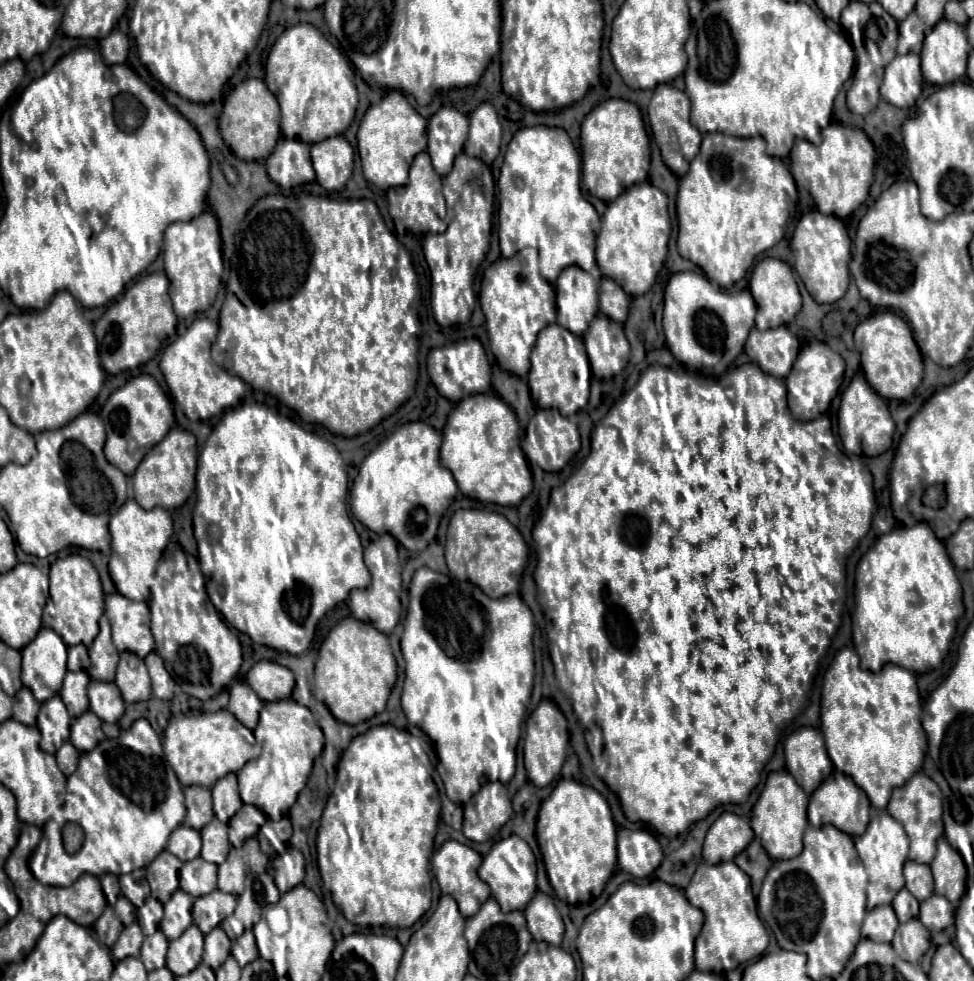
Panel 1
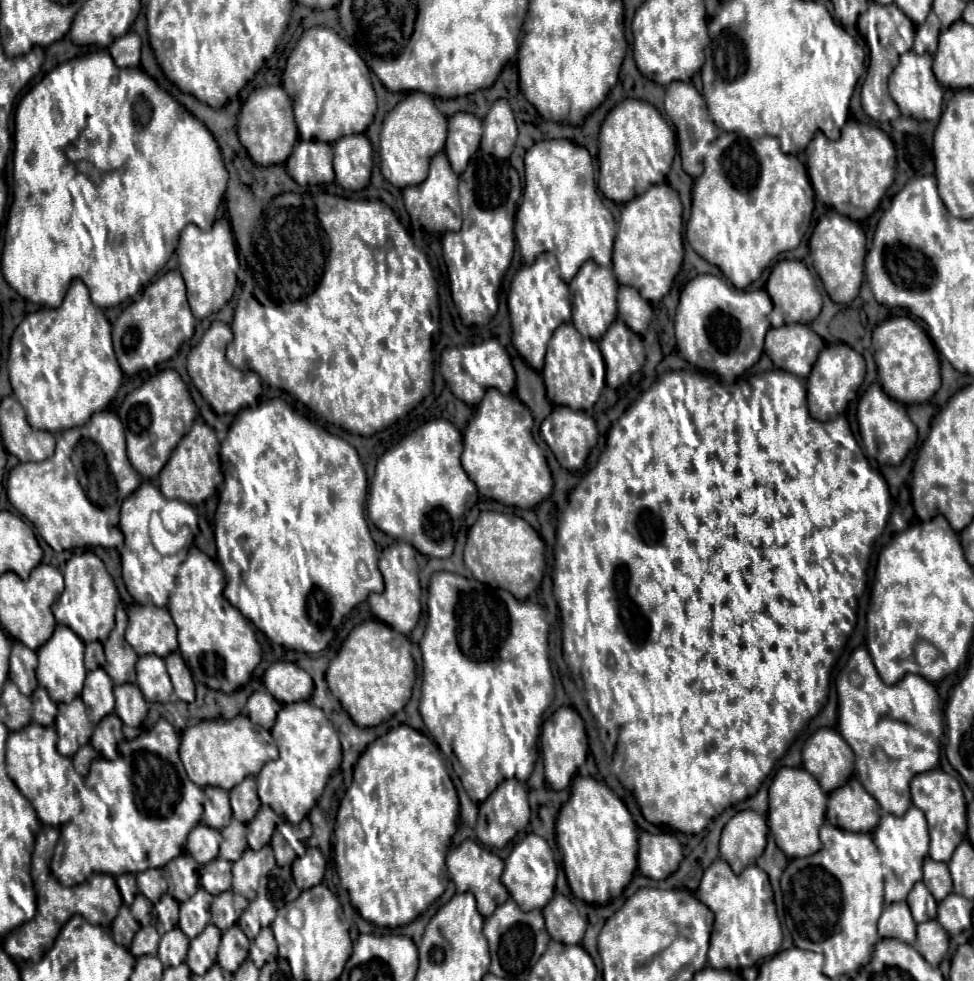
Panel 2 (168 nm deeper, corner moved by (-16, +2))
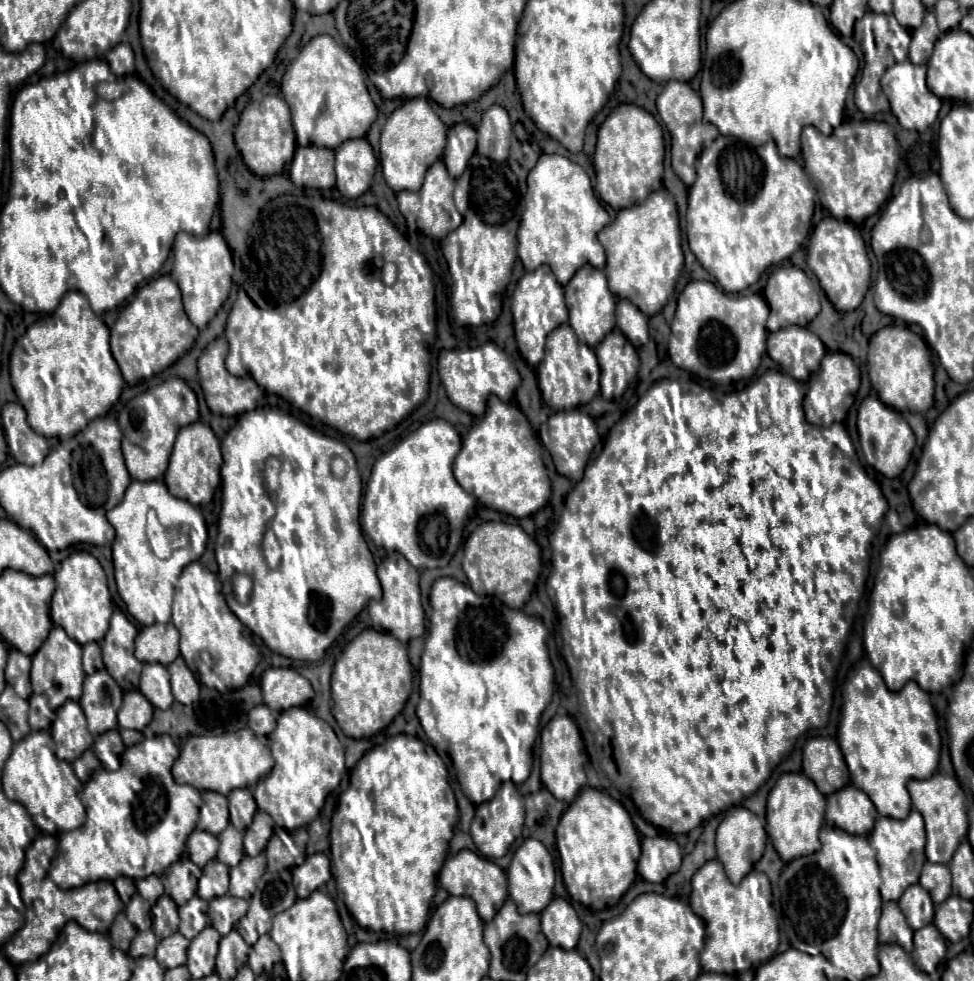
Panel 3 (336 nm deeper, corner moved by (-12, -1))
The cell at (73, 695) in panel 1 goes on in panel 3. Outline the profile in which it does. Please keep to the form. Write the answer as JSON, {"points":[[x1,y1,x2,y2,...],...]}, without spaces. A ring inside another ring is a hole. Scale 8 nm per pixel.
{"points":[[98,670,92,676,86,676,80,706,86,714,92,736,100,736,104,730,116,728,116,714,120,710,122,696,122,688,106,670]]}

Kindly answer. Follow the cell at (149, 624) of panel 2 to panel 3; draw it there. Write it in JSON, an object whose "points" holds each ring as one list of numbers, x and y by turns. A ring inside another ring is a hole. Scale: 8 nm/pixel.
{"points":[[152,624,142,628,134,644,134,654,140,662,160,662,168,666,168,662,174,662,180,654,178,630,172,624]]}

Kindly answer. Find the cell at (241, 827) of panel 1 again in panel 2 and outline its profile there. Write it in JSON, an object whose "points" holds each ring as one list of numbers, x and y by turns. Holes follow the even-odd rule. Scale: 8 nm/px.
{"points":[[262,805,260,811,256,813,256,817,252,819,252,823,248,823,248,845,250,845,250,849,256,851,256,849,262,849,264,845,268,845,278,821,280,821,280,817,270,807]]}

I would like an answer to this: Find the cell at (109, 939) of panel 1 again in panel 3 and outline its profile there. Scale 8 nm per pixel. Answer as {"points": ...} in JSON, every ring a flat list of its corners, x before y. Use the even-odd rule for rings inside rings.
{"points":[[120,912,110,928,110,940,116,948,120,948,122,952,126,952,130,948,132,938,136,936,136,928,128,922,128,918,124,916,124,912]]}

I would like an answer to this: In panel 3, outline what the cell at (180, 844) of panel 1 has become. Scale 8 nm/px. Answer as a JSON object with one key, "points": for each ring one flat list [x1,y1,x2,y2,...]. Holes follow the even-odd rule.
{"points":[[194,830,188,838,188,852,190,852,190,860,204,868,206,862,216,858,216,850,218,850,218,838,214,834,208,834,204,830]]}

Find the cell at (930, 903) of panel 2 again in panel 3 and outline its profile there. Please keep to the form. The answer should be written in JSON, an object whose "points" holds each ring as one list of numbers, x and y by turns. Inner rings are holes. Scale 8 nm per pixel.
{"points":[[918,884,908,886,908,890,904,890,898,900,898,906,912,930,924,928,934,920,934,904,928,892]]}

